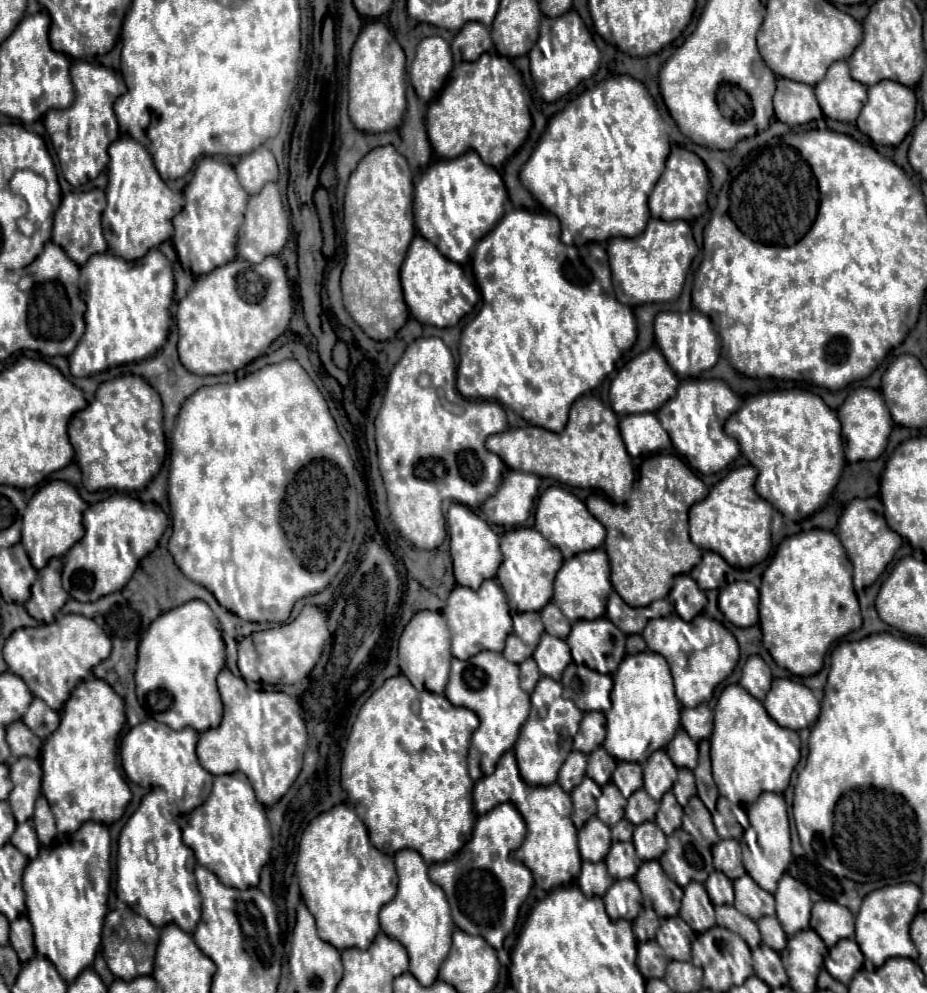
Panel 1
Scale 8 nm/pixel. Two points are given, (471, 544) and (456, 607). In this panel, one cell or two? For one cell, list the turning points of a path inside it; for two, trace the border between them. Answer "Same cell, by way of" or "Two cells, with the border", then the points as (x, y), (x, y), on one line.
Two cells, with the border (457, 584), (463, 585), (464, 587), (469, 587), (473, 590), (478, 590), (480, 588), (480, 585), (486, 579), (496, 578)

